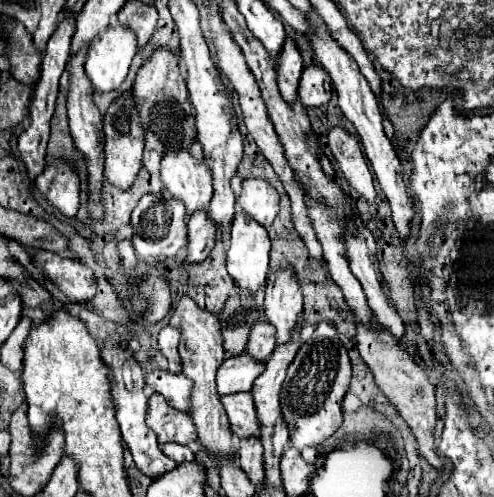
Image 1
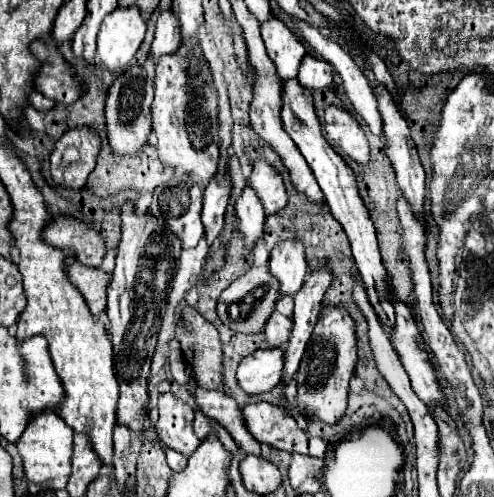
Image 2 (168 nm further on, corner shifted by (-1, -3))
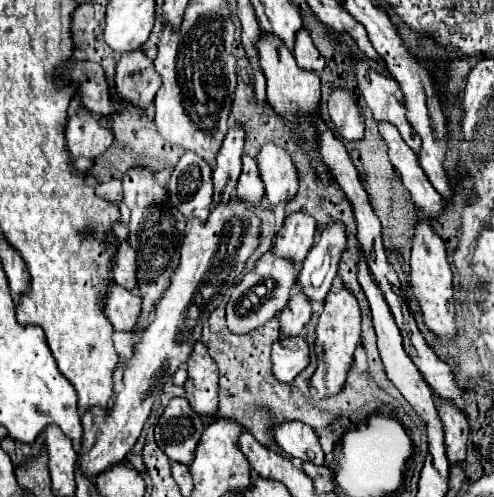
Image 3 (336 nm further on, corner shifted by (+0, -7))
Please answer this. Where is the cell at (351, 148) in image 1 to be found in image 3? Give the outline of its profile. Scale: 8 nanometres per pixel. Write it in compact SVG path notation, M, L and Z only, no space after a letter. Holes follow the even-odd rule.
M335 89L329 95L329 115L345 141L359 141L363 137L363 117L353 91Z

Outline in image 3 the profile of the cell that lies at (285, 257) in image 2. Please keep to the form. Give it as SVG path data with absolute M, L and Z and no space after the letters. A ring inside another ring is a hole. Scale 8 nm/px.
M303 213L287 215L281 231L275 237L273 253L277 257L287 257L293 259L295 263L301 263L309 253L311 243L315 241L315 231L317 231L317 223L315 219L311 219L311 215L303 215Z

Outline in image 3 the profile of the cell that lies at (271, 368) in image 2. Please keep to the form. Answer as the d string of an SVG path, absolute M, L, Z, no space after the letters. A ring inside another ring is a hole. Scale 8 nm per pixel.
M279 337L271 351L273 375L279 381L291 383L309 365L309 357L309 343L303 337Z

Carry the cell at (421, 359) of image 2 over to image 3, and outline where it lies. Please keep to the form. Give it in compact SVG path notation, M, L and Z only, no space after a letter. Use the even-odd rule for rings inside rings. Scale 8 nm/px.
M435 395L435 407L439 411L439 417L445 427L445 445L447 445L447 459L451 465L465 461L467 451L467 435L469 435L469 423L465 415L449 401L443 401Z

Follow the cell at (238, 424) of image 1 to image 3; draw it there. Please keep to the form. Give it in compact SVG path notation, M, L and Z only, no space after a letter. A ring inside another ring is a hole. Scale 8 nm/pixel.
M289 421L275 427L275 441L291 457L297 457L301 461L311 461L315 465L325 463L325 453L321 449L319 437L315 429L305 423Z

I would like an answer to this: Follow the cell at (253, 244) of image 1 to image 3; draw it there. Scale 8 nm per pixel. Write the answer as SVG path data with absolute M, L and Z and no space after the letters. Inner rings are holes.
M243 155L243 171L239 175L235 197L243 199L243 201L251 201L253 205L257 205L263 195L265 195L265 189L263 189L263 181L259 177L257 161L249 155Z

